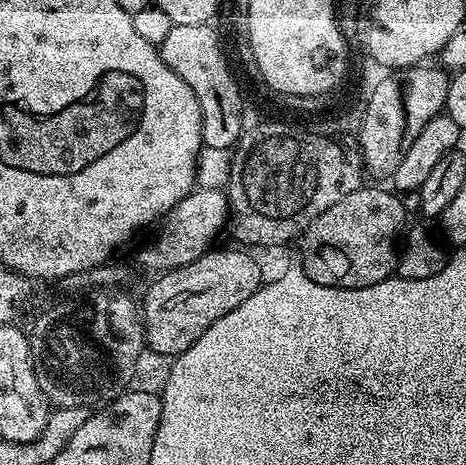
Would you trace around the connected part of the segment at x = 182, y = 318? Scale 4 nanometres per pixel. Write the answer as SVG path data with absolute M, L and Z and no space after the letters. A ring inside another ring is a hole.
M212 248L207 253L202 254L193 264L178 266L175 270L168 270L160 273L159 278L141 297L141 313L143 315L143 336L145 346L148 351L155 354L171 354L178 356L185 353L189 347L209 328L209 324L217 324L225 312L233 312L240 304L245 304L253 292L257 292L265 281L263 270L259 267L259 262L254 258L254 253L243 248L235 250L219 250Z

